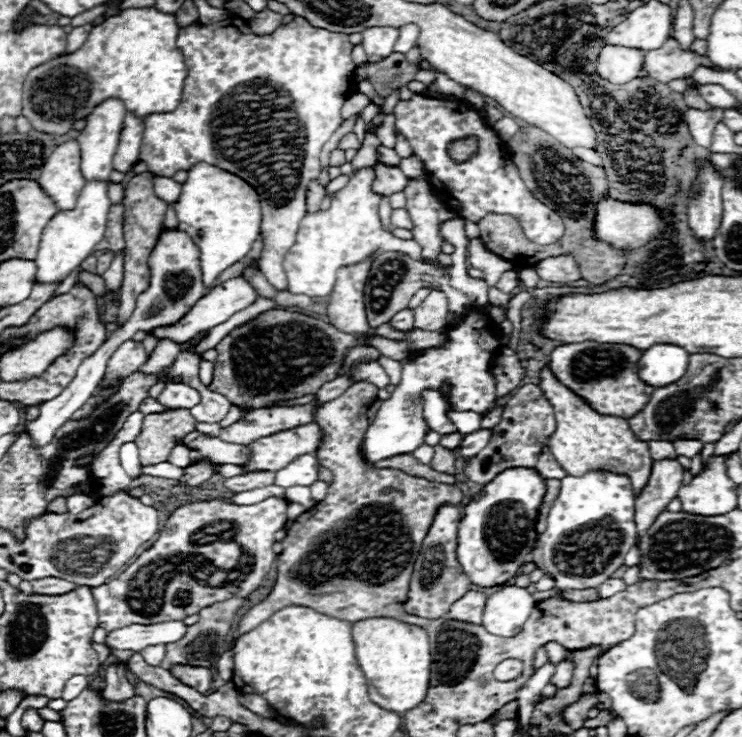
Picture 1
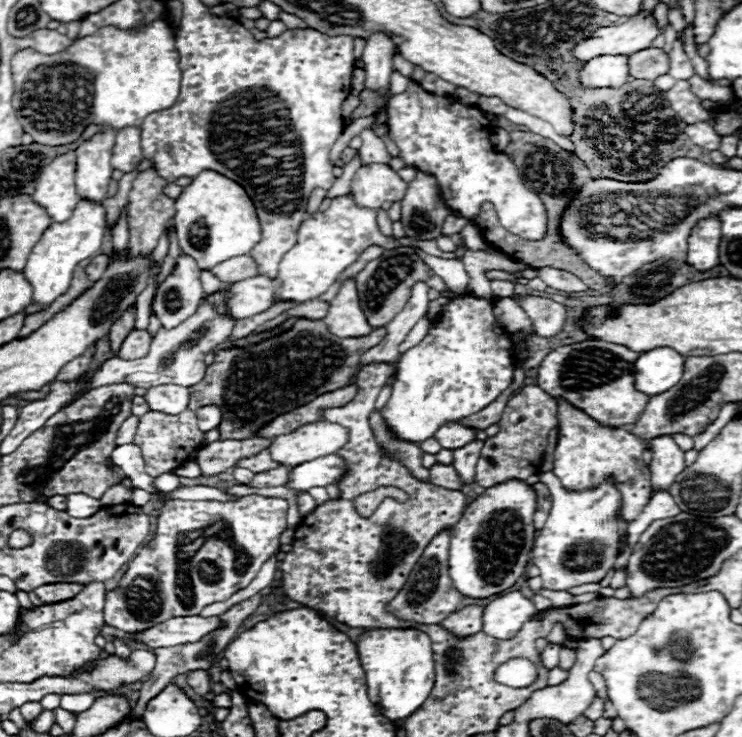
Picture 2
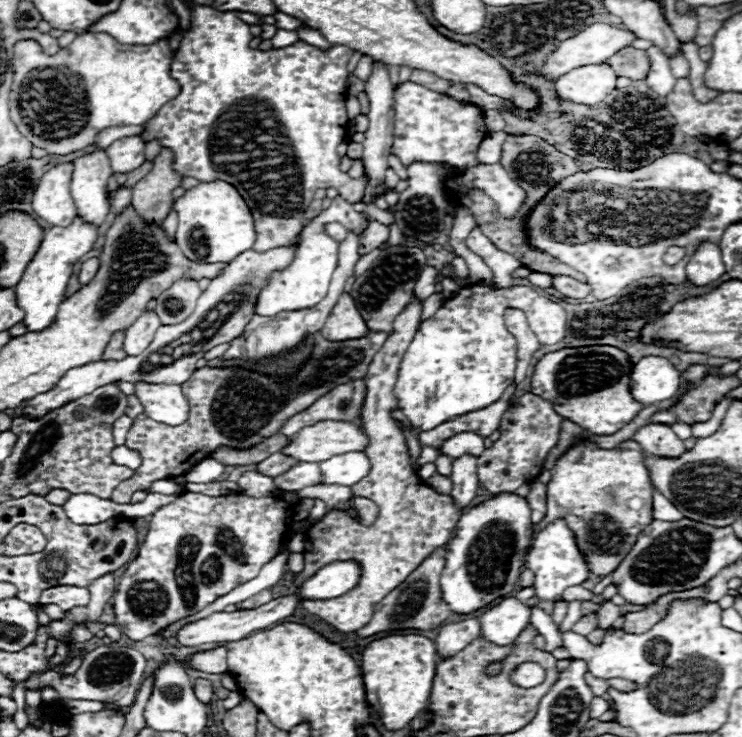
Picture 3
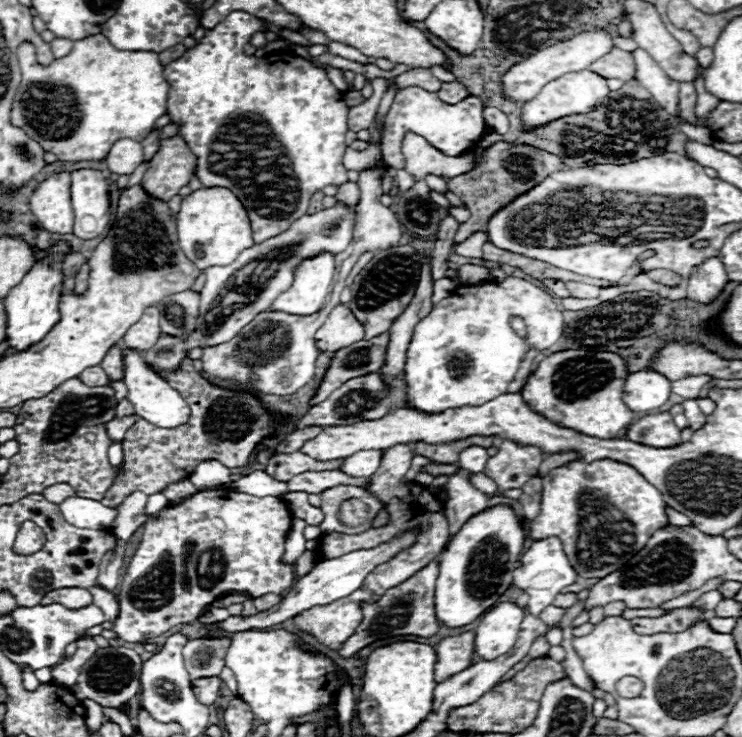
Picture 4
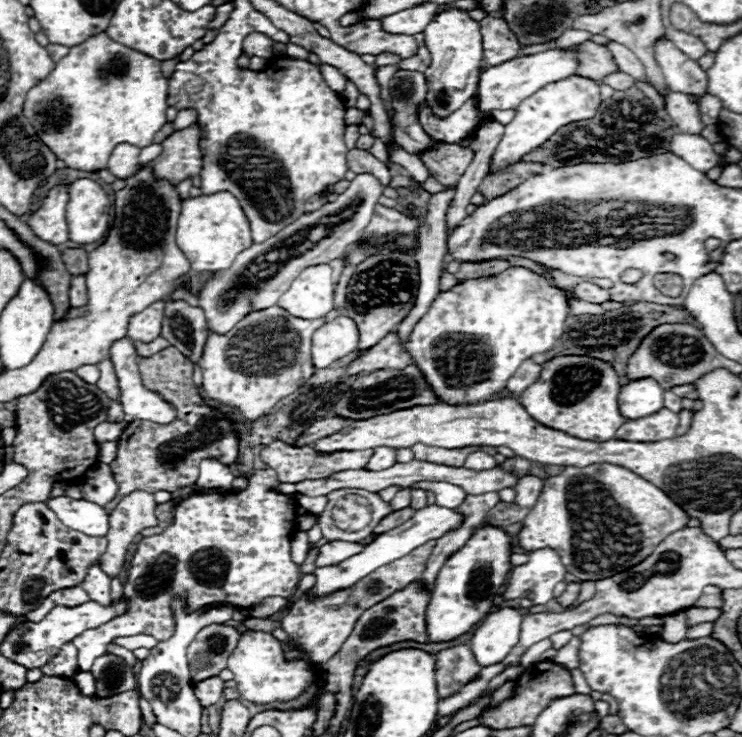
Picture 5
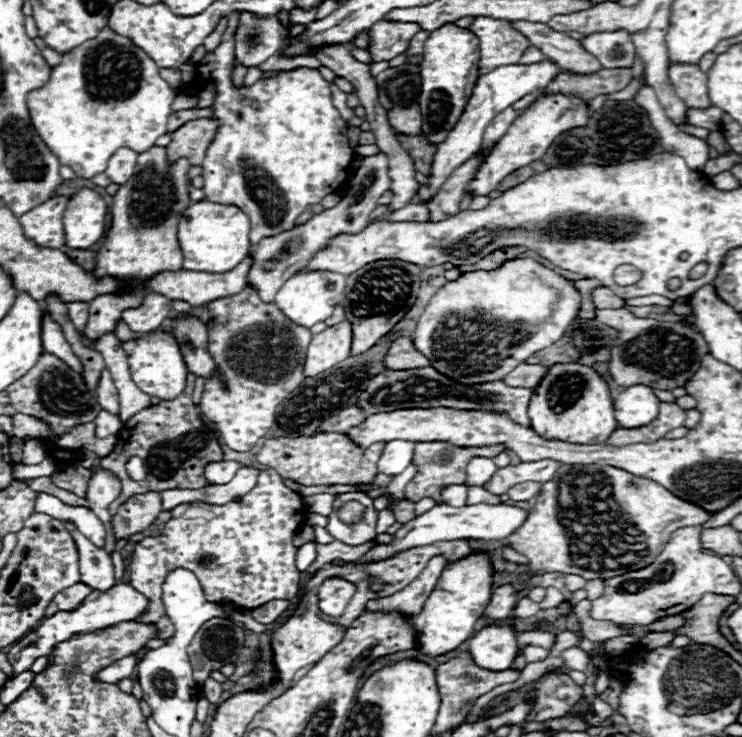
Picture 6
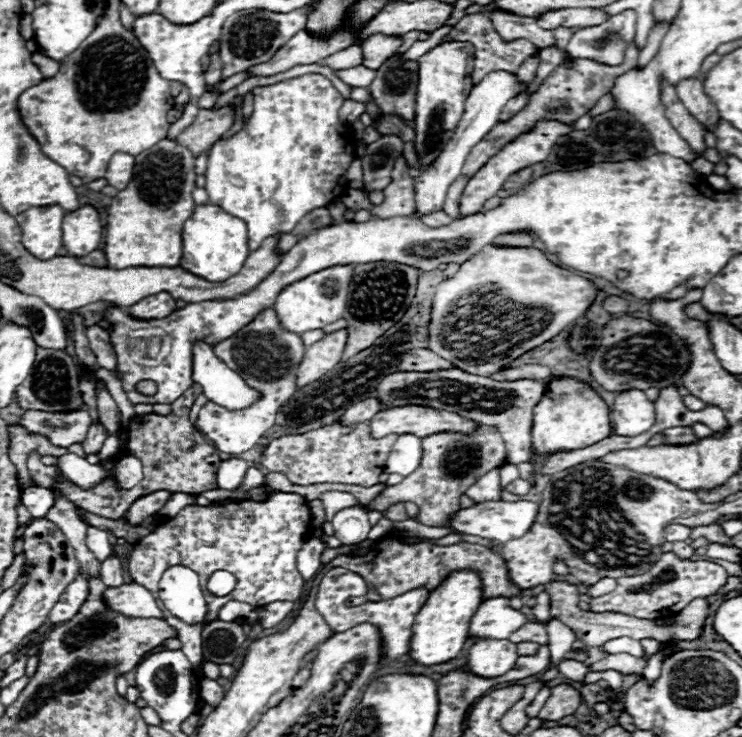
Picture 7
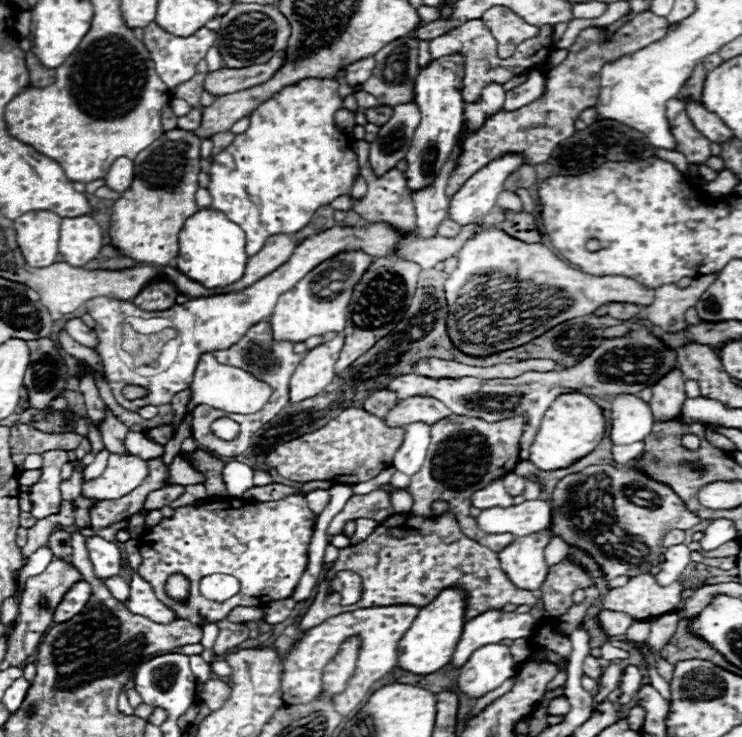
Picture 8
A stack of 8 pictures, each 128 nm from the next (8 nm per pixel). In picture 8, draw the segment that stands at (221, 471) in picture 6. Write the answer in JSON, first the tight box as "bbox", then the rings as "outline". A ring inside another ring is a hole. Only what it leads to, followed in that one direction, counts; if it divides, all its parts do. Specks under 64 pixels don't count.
{"bbox":[222,462,254,496],"outline":[[[228,462],[222,470],[222,480],[230,496],[242,496],[246,490],[254,488],[254,470],[242,462]]]}

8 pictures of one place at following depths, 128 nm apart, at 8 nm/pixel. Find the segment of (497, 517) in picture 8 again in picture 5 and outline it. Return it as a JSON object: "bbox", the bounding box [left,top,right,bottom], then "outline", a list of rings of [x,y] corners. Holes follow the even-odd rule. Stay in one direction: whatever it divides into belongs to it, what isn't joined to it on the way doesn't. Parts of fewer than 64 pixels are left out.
{"bbox":[312,506,464,594],"outline":[[[426,506],[426,508],[420,508],[416,510],[416,514],[406,520],[402,526],[394,528],[394,530],[388,530],[384,534],[380,534],[374,542],[370,542],[360,554],[354,554],[350,558],[346,558],[342,564],[338,566],[324,566],[324,568],[316,568],[314,574],[316,574],[316,584],[312,588],[312,592],[316,594],[328,594],[332,590],[340,590],[340,588],[348,588],[352,584],[356,584],[360,578],[368,576],[370,572],[374,572],[376,568],[384,566],[384,564],[390,564],[394,562],[396,558],[402,558],[406,554],[410,554],[414,548],[426,544],[428,540],[438,540],[440,536],[448,534],[450,530],[456,530],[460,528],[464,522],[464,516],[460,516],[460,512],[452,510],[452,508],[444,508],[444,506]]]}

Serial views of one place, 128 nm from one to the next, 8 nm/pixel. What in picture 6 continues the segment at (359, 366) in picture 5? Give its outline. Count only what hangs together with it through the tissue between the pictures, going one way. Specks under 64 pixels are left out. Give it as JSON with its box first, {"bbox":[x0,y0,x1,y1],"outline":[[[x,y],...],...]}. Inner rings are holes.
{"bbox":[384,338,432,370],"outline":[[[396,338],[394,344],[388,350],[388,356],[384,360],[384,364],[390,370],[410,370],[410,368],[424,368],[430,366],[432,362],[414,348],[414,342],[410,338]]]}

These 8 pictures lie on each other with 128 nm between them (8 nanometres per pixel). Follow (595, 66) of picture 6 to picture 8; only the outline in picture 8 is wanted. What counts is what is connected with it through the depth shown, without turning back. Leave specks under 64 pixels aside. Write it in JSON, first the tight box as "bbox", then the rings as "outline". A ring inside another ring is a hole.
{"bbox":[482,6,538,58],"outline":[[[504,6],[490,8],[488,12],[484,12],[482,20],[484,20],[484,24],[488,24],[492,36],[498,42],[497,52],[500,58],[512,56],[512,52],[516,50],[516,46],[522,40],[528,40],[538,34],[536,26],[526,24],[520,16],[512,14],[512,10],[508,10]]]}

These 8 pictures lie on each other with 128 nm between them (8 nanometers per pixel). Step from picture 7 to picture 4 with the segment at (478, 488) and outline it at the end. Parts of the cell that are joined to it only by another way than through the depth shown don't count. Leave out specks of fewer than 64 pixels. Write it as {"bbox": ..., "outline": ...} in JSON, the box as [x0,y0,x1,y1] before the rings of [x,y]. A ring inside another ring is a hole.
{"bbox":[458,446,488,472],"outline":[[[472,446],[472,448],[466,448],[460,452],[460,460],[458,460],[458,466],[464,468],[464,470],[470,470],[470,472],[482,472],[486,468],[486,462],[488,462],[488,452],[480,446]]]}

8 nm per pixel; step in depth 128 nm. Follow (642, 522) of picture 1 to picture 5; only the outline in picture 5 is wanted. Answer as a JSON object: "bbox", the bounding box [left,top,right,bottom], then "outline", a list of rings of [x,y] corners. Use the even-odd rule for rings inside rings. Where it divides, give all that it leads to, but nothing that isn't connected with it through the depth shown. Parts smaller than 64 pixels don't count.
{"bbox":[614,408,678,442],"outline":[[[662,408],[660,412],[646,416],[644,420],[628,420],[626,424],[622,424],[620,432],[616,432],[614,438],[630,442],[658,442],[674,438],[676,428],[678,414],[668,408]]]}

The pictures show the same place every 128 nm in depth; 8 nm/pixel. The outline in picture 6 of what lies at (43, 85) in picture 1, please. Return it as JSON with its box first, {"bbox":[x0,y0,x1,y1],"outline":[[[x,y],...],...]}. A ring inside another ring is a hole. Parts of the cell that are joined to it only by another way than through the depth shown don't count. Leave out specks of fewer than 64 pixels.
{"bbox":[26,26,176,178],"outline":[[[106,26],[100,36],[86,40],[80,44],[80,48],[64,54],[62,64],[52,68],[50,80],[42,88],[32,90],[26,104],[32,126],[44,144],[48,144],[52,154],[60,160],[60,164],[70,166],[82,178],[92,178],[106,170],[108,158],[118,148],[144,152],[154,146],[154,142],[168,130],[168,116],[172,114],[174,98],[176,92],[168,86],[166,80],[160,78],[156,62],[144,50],[136,48],[132,40],[110,32]]]}

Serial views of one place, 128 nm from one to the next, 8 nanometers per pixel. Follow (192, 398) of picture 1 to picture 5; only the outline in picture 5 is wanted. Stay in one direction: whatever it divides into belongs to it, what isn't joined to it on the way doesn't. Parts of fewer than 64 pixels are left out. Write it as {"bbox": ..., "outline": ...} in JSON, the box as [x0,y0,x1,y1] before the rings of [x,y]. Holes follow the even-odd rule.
{"bbox":[110,338,176,424],"outline":[[[128,338],[116,340],[116,344],[112,344],[110,360],[114,364],[114,372],[116,372],[116,378],[118,378],[120,404],[124,408],[124,420],[126,422],[132,422],[132,420],[152,420],[152,422],[168,424],[168,422],[174,420],[176,410],[170,404],[166,404],[158,394],[154,394],[154,392],[144,388],[142,378],[140,378],[140,370],[138,370],[138,362],[136,362],[136,348],[134,348],[132,340],[128,340]]]}

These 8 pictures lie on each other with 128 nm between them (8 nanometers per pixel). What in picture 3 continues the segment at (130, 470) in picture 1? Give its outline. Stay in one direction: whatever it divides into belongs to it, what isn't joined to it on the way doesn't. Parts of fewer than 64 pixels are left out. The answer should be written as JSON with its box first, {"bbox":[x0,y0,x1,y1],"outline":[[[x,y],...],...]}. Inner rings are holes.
{"bbox":[112,446,184,494],"outline":[[[116,446],[116,448],[112,450],[112,460],[114,460],[116,464],[128,466],[128,468],[132,468],[132,470],[140,466],[140,454],[132,452],[132,450],[126,448],[126,446]],[[160,480],[160,482],[154,482],[150,492],[158,492],[158,494],[178,494],[184,490],[184,484],[176,484],[174,480]]]}

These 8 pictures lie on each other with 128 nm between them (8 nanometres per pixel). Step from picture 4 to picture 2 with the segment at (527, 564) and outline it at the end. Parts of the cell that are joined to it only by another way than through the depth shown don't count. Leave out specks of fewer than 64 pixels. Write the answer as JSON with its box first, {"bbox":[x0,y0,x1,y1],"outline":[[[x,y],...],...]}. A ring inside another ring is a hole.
{"bbox":[530,472,626,668],"outline":[[[540,472],[540,482],[544,482],[552,494],[550,516],[536,534],[530,552],[532,564],[540,570],[542,588],[570,590],[580,584],[600,582],[612,570],[618,558],[620,536],[626,530],[624,520],[614,516],[620,506],[620,492],[610,482],[604,482],[596,490],[566,492],[552,472]],[[548,644],[544,650],[542,650],[542,662],[546,668],[554,668],[558,666],[558,652],[560,652],[562,646],[558,644]]]}

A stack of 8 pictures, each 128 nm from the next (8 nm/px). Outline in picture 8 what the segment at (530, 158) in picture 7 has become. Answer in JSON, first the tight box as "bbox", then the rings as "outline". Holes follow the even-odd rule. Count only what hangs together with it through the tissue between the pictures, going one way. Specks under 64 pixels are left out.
{"bbox":[448,156,522,226],"outline":[[[502,156],[494,160],[494,164],[488,164],[476,172],[476,176],[470,176],[456,196],[450,198],[448,218],[464,226],[488,214],[488,210],[496,206],[498,194],[504,190],[502,184],[506,176],[518,166],[522,166],[520,156]]]}

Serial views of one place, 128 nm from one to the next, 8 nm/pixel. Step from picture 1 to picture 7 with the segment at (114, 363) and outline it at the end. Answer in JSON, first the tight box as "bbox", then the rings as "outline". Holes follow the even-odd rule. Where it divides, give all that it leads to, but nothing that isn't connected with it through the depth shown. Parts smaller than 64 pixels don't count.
{"bbox":[130,292,176,318],"outline":[[[158,292],[156,296],[148,296],[140,302],[136,302],[134,306],[130,306],[130,314],[134,318],[164,318],[170,312],[176,310],[176,300],[172,296],[168,296],[168,292]]]}

